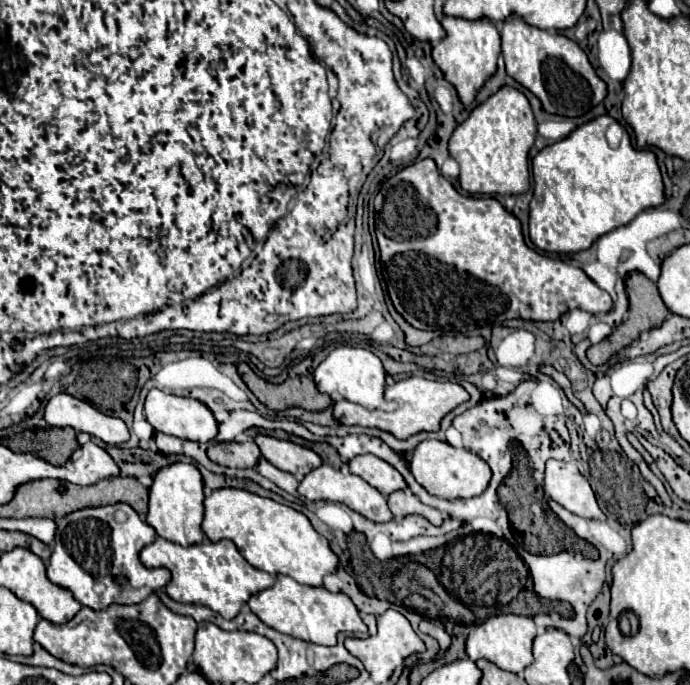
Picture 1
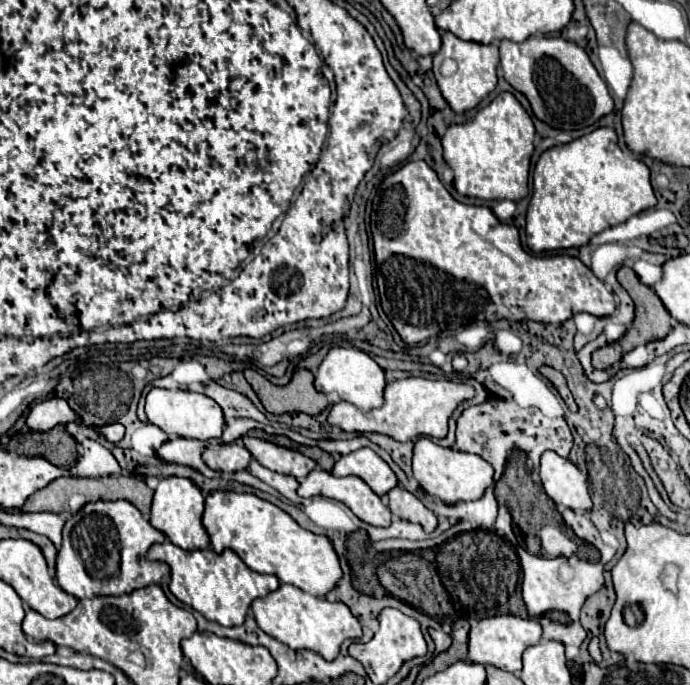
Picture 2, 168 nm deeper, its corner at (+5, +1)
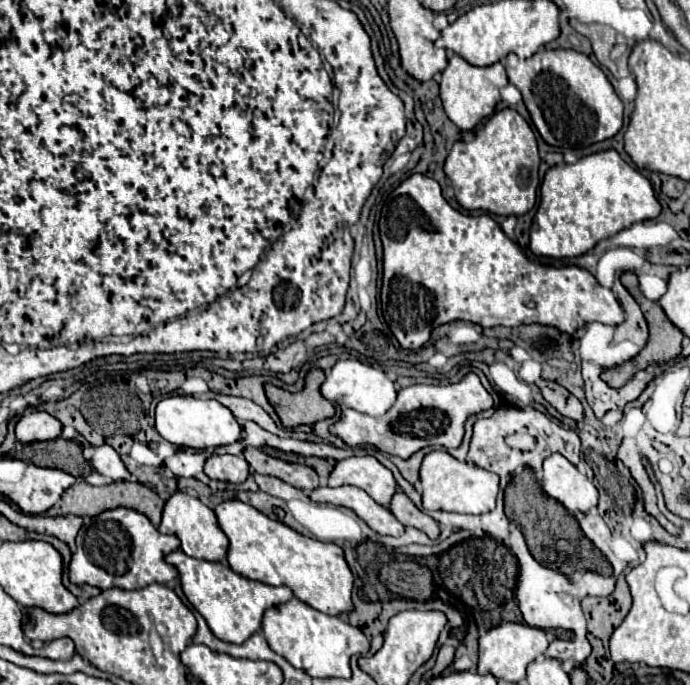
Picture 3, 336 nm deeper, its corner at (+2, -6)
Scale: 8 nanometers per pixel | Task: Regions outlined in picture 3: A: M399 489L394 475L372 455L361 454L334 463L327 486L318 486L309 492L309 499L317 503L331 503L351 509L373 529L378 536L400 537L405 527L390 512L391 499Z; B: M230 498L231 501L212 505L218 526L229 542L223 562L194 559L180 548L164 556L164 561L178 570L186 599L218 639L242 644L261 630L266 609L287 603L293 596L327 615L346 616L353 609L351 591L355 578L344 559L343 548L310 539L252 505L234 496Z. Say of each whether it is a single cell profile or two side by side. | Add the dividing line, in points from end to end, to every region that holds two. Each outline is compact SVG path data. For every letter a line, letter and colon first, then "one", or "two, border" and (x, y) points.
A: two, border (327, 486), (352, 484), (365, 490), (377, 502), (388, 508)
B: two, border (224, 560), (235, 572), (268, 584), (283, 584), (293, 595)

